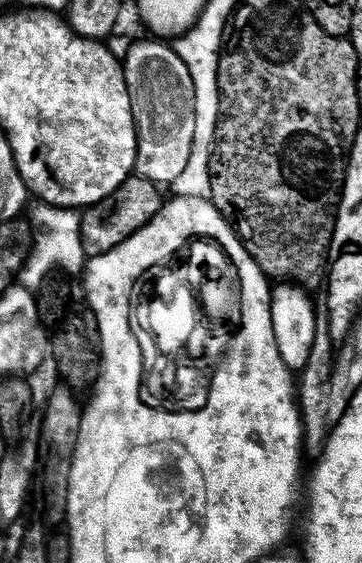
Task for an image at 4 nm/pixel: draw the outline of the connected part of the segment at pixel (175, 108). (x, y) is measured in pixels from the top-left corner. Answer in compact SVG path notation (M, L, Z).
M161 40L137 42L123 54L125 83L137 125L137 168L140 177L158 184L181 182L195 143L196 93L186 59Z

